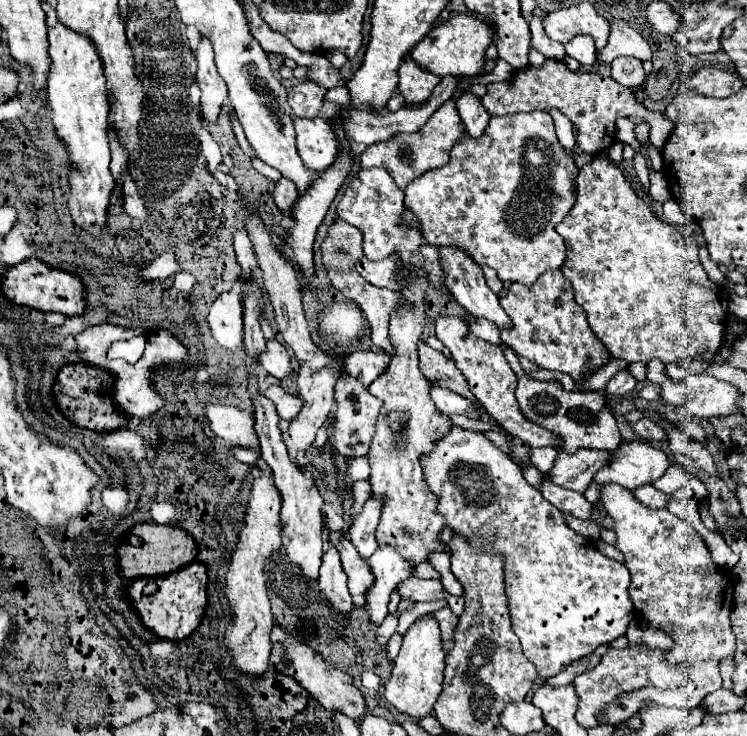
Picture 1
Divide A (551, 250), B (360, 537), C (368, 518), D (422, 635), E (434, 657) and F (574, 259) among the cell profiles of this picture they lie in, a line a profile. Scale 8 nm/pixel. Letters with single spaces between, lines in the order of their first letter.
A
B C
D E
F

